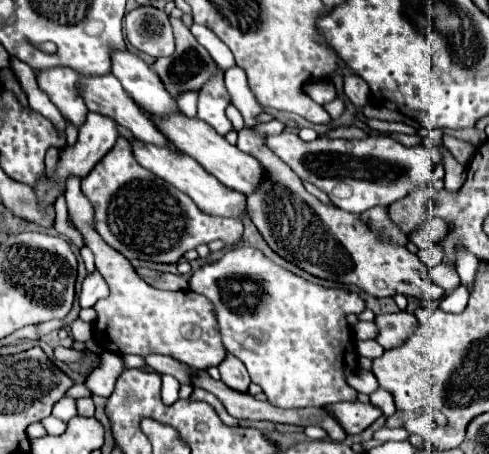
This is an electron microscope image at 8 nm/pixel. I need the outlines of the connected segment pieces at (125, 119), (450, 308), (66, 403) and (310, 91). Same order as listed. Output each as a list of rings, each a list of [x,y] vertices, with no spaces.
[[[106,74],[106,76],[100,76],[100,78],[80,76],[80,84],[82,84],[82,96],[86,100],[88,110],[114,118],[120,126],[128,128],[134,134],[136,140],[142,140],[142,142],[148,142],[148,144],[154,144],[154,146],[164,146],[164,148],[170,148],[172,152],[180,152],[162,132],[158,132],[156,122],[126,94],[126,90],[122,88],[122,84],[112,74]]]
[[[460,284],[454,292],[450,292],[448,296],[444,296],[444,300],[440,302],[440,308],[444,312],[462,312],[466,296],[468,296],[468,288],[464,284]]]
[[[62,398],[54,404],[52,408],[52,416],[60,418],[62,422],[68,422],[72,416],[76,416],[76,402],[74,398]]]
[[[330,80],[308,82],[308,84],[304,86],[304,90],[306,90],[306,94],[308,94],[314,102],[318,102],[318,104],[322,104],[322,106],[336,98],[336,88],[334,88],[334,84],[332,84]]]

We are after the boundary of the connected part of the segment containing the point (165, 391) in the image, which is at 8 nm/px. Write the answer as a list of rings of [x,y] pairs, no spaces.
[[[162,376],[162,400],[164,404],[172,404],[174,400],[178,400],[178,380],[174,380],[172,376]]]

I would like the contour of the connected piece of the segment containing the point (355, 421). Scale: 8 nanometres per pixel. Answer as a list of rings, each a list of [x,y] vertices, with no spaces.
[[[340,402],[324,406],[334,420],[344,428],[346,434],[360,434],[364,432],[378,416],[382,416],[380,408],[362,402]]]

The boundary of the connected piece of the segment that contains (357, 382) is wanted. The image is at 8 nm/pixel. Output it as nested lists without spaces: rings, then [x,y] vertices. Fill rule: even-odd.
[[[358,370],[354,376],[350,376],[350,386],[364,394],[374,394],[380,388],[376,376],[368,370]]]

